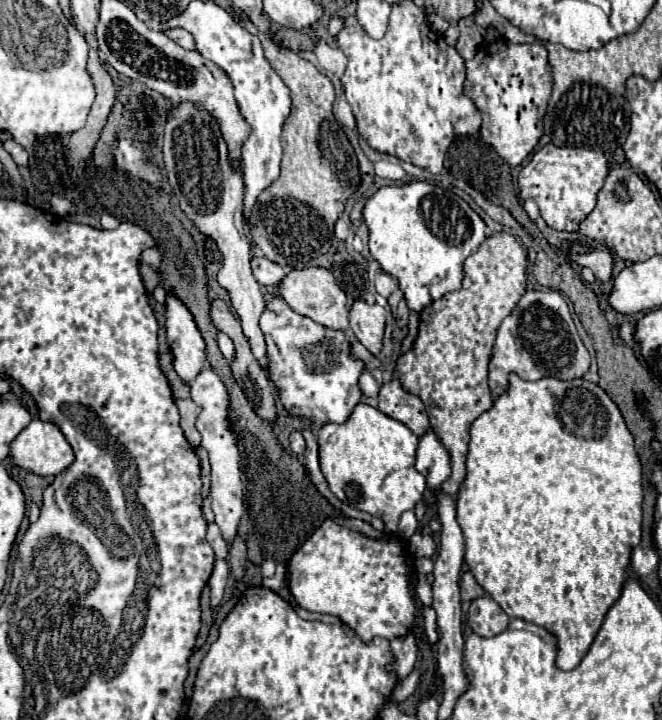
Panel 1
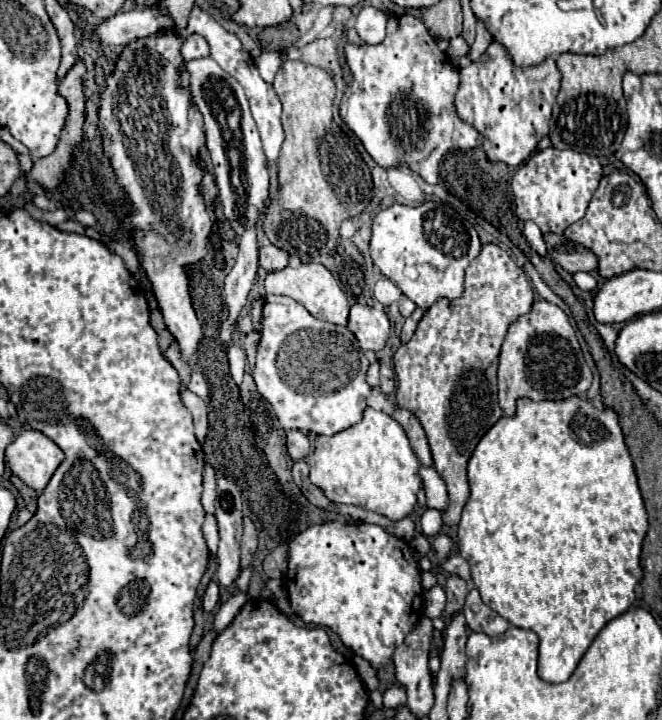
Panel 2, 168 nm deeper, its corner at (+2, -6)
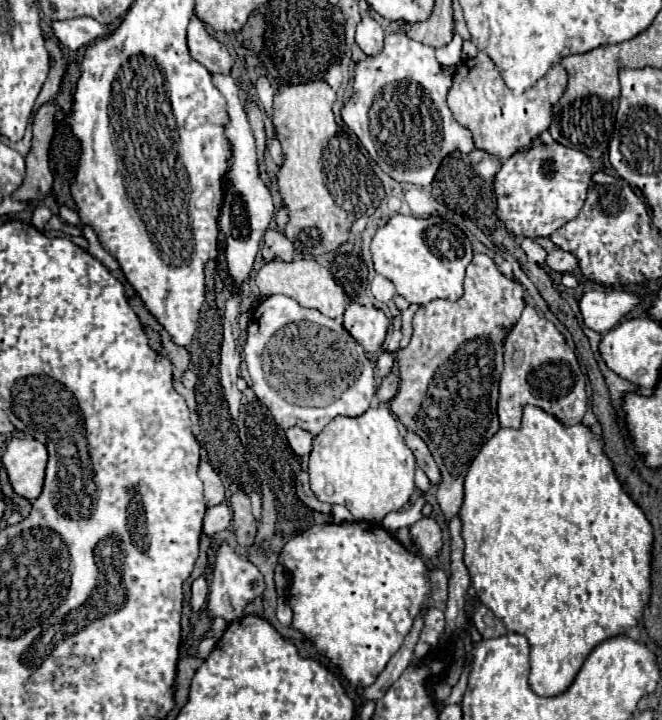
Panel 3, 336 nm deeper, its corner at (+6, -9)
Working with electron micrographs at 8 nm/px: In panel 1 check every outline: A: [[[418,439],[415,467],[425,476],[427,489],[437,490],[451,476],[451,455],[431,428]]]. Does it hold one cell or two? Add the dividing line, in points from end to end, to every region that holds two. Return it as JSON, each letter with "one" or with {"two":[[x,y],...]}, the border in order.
{"A":"one"}

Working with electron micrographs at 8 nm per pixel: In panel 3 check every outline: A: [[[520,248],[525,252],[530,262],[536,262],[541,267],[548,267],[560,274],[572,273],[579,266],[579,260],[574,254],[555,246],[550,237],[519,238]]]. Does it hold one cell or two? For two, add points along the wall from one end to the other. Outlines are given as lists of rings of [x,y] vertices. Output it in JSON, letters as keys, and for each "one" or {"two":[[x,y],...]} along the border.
{"A":{"two":[[533,239],[544,249],[545,265]]}}

